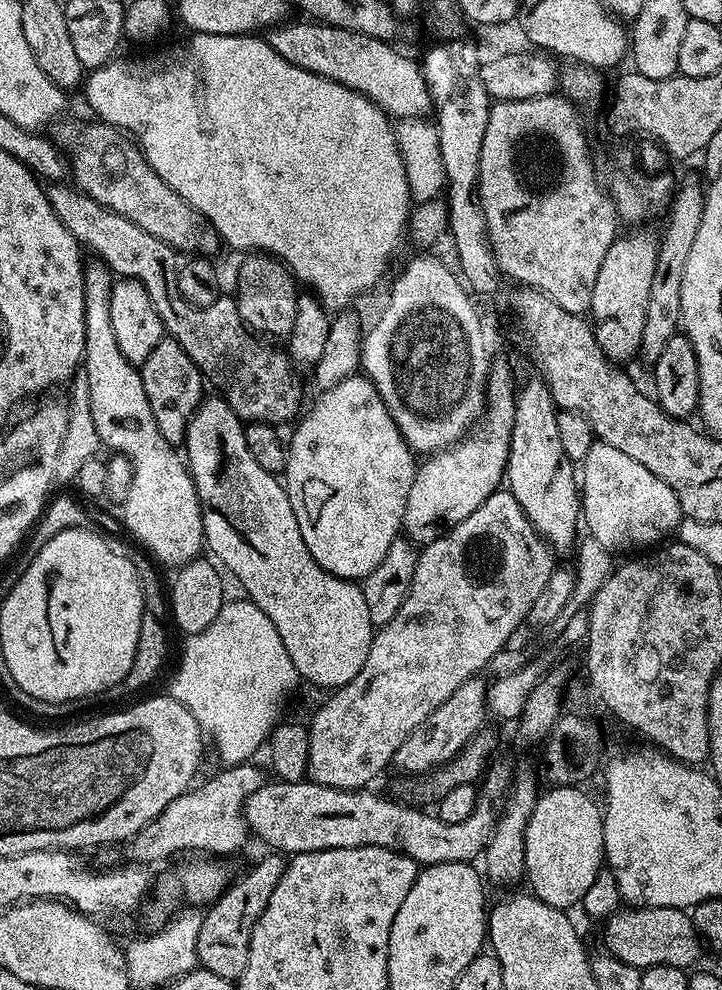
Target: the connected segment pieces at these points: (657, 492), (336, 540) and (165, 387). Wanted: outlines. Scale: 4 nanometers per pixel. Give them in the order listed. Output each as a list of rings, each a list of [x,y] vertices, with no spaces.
[[[596,440],[592,443],[580,467],[584,474],[584,480],[582,476],[580,482],[582,518],[587,524],[587,531],[600,538],[604,546],[608,546],[611,550],[648,544],[654,546],[661,543],[664,540],[662,538],[670,532],[677,531],[684,515],[674,490],[671,490],[670,486],[662,482],[657,475],[651,474],[646,466],[635,462],[634,458],[630,458],[622,450],[617,450],[604,441]]]
[[[348,380],[348,384],[340,384],[332,394],[321,401],[321,404],[311,413],[312,418],[290,440],[290,451],[286,456],[286,463],[282,476],[282,483],[288,489],[290,506],[298,518],[298,530],[302,530],[302,538],[306,542],[306,550],[318,562],[318,566],[325,568],[332,576],[351,582],[363,581],[386,558],[386,550],[394,543],[402,532],[406,498],[410,494],[410,486],[416,481],[418,465],[410,459],[409,452],[404,452],[404,444],[400,444],[400,436],[396,436],[396,428],[388,424],[388,416],[384,416],[384,408],[376,401],[376,392],[368,388],[368,384],[360,384],[360,380]]]
[[[161,338],[158,346],[150,350],[144,364],[139,365],[142,386],[146,390],[146,398],[150,402],[150,410],[154,414],[154,422],[162,434],[174,446],[185,443],[188,435],[188,421],[196,413],[196,407],[205,399],[205,377],[197,364],[186,354],[179,339]]]

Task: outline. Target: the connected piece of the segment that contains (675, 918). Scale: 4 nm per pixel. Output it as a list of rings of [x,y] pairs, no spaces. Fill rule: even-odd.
[[[630,904],[610,914],[604,926],[605,951],[626,965],[641,970],[654,965],[672,965],[686,970],[698,958],[700,939],[693,929],[691,915],[683,909]]]

